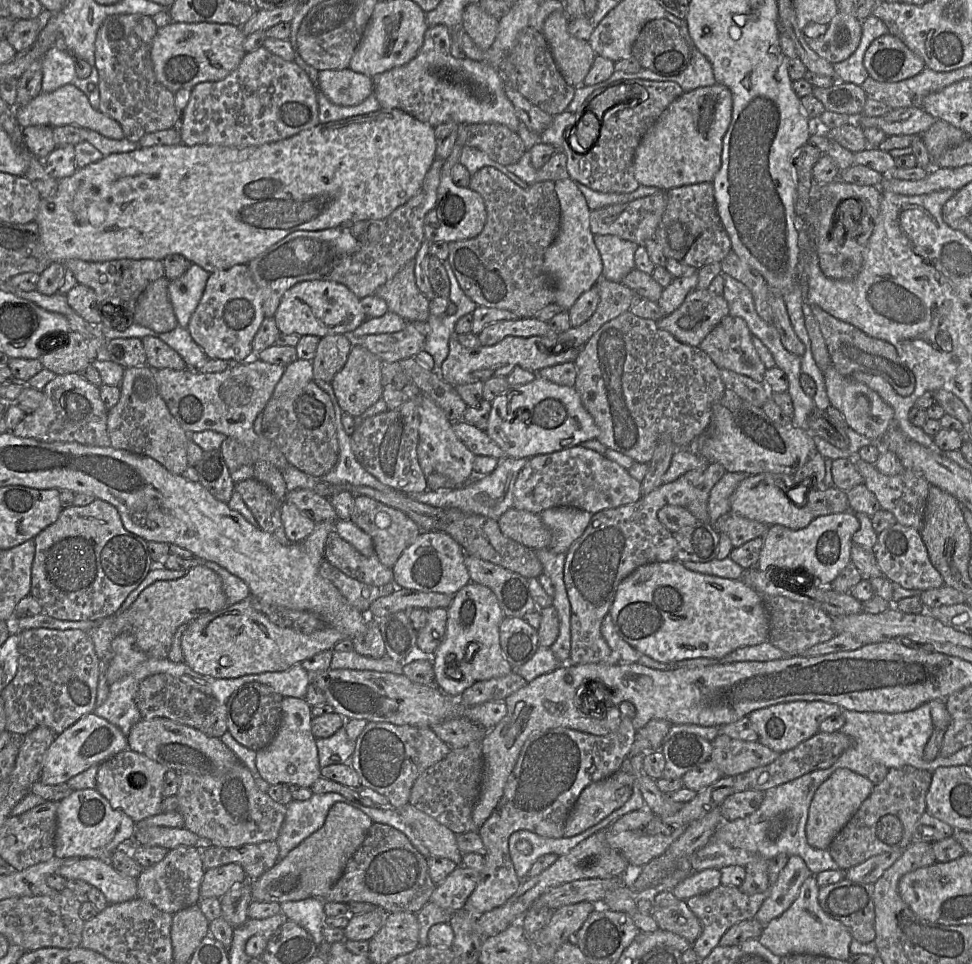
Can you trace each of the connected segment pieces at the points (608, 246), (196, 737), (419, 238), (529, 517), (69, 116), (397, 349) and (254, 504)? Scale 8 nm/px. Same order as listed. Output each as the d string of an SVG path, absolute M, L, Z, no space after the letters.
M594 235L602 263L602 278L622 283L625 276L635 269L634 254L638 244L615 235Z
M166 718L141 719L131 728L127 739L130 750L179 774L219 776L239 763L235 753L219 738L207 737L194 728Z
M434 159L418 192L385 219L356 221L318 231L298 230L251 260L248 268L261 292L264 315L274 317L284 293L303 281L341 283L362 299L391 280L416 256L425 240L424 220L436 205L444 161Z
M510 508L497 522L506 537L533 550L548 548L550 544L550 531L539 514Z
M66 84L53 92L41 92L26 105L15 109L15 116L22 128L34 125L51 127L76 125L97 131L105 137L121 140L125 138L121 125L114 119L94 109L87 96L76 86Z
M407 324L402 331L352 337L353 346L362 346L378 356L382 362L399 362L415 357L423 350L425 336Z
M255 479L236 483L235 490L252 512L260 529L271 534L282 545L291 544L281 520L281 508L285 501L278 499L266 485Z

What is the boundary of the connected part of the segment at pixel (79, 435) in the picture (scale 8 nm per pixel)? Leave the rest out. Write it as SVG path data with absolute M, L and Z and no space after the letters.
M79 373L56 375L43 389L43 401L32 413L12 430L12 434L22 438L33 438L42 442L77 442L95 447L110 447L107 430L108 409L100 396L100 386L96 386Z

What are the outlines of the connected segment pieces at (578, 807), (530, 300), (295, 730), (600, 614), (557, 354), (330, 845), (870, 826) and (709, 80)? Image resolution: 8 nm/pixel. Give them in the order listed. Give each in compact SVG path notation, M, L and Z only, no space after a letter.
M619 770L588 785L567 817L563 838L586 831L622 807L630 798L635 781L633 773Z
M483 167L471 176L469 189L477 192L483 198L487 219L481 233L468 240L454 241L448 243L449 256L447 262L450 264L461 289L478 306L508 310L518 318L532 318L534 315L547 305L555 302L555 287L546 272L544 271L544 254L552 242L555 240L560 228L560 203L554 189L555 183L552 181L543 181L530 184L528 188L522 188L511 181L503 173L493 167Z
M284 697L281 708L282 721L275 738L268 746L256 752L257 770L270 785L284 783L311 787L321 777L316 738L311 730L311 706L305 699Z
M706 462L693 470L686 472L676 480L662 484L650 493L628 505L605 509L595 513L589 526L581 537L576 540L566 554L564 566L564 582L571 604L571 651L566 664L583 665L601 663L615 665L620 663L617 654L611 650L601 633L602 621L613 605L619 584L637 568L654 562L669 562L675 560L677 540L658 520L657 513L665 505L681 506L687 509L692 498L693 489L700 475L710 463Z
M453 334L449 341L449 354L441 365L439 374L448 384L457 387L464 384L484 383L496 377L507 377L516 367L532 372L543 368L573 362L581 348L571 347L559 340L558 334L528 338L509 336L493 346L466 348L462 346L457 335Z
M336 802L319 830L292 849L285 858L278 860L259 879L252 881L252 901L283 903L312 897L324 899L342 876L349 859L362 844L373 823L367 814L354 806Z
M912 766L888 769L884 780L874 785L871 794L863 801L848 823L837 834L828 851L841 870L848 870L867 859L894 850L904 850L913 841L916 822L926 811L926 794L932 780L932 773Z
M683 21L679 25L680 33L688 44L690 60L686 69L675 76L661 76L648 69L641 69L636 73L614 71L614 73L603 82L596 84L596 87L606 87L609 84L621 79L645 79L656 82L672 81L677 83L684 92L692 91L699 87L712 86L716 84L713 69L709 60L695 47L688 31L687 23Z

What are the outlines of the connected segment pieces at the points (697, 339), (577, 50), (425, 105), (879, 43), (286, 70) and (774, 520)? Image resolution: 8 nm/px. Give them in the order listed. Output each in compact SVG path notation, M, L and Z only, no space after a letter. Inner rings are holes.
M693 289L683 303L672 313L656 321L657 326L671 333L678 341L691 346L699 346L704 338L729 315L729 308L723 295L715 295L708 289Z
M553 12L545 20L542 33L549 45L554 61L567 84L573 87L583 86L583 81L596 57L588 41L573 37L568 32L570 18L565 12Z
M445 25L428 27L416 56L408 63L372 77L373 94L382 109L400 109L432 127L447 122L457 124L498 123L517 132L520 119L505 93L505 80L488 62L457 59L450 53L452 31Z
M890 33L871 42L865 52L863 64L871 78L883 82L902 81L926 68L920 56Z
M264 47L246 53L239 66L227 77L215 82L202 82L191 89L182 116L181 143L230 147L258 146L289 138L320 123L318 90L309 75L294 61L286 61Z
M765 472L749 475L740 482L732 494L730 512L768 526L778 524L792 530L805 528L815 518L809 510L809 505L806 505L806 492L820 489L818 486L812 486L808 489L807 485L801 482L798 488L791 490L796 484L793 474ZM793 492L797 497L792 495Z

